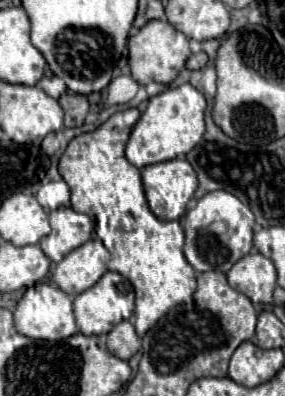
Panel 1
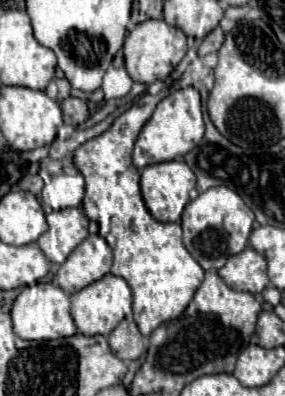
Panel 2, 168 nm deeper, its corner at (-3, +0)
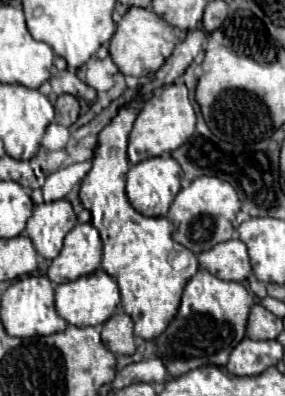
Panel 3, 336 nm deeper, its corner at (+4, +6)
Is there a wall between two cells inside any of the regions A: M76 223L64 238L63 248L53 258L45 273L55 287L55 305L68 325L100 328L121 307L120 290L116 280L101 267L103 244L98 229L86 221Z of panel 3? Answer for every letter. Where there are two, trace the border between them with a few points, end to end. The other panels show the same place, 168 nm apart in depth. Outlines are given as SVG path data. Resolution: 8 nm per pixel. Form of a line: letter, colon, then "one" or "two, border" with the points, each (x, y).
A: two, border (100, 267), (86, 275), (70, 281), (63, 281), (56, 286)

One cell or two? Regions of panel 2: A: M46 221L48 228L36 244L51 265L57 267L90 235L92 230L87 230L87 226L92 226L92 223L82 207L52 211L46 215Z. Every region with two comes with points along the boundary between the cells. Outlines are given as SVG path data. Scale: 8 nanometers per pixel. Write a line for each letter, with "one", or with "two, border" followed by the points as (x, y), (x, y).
A: one

